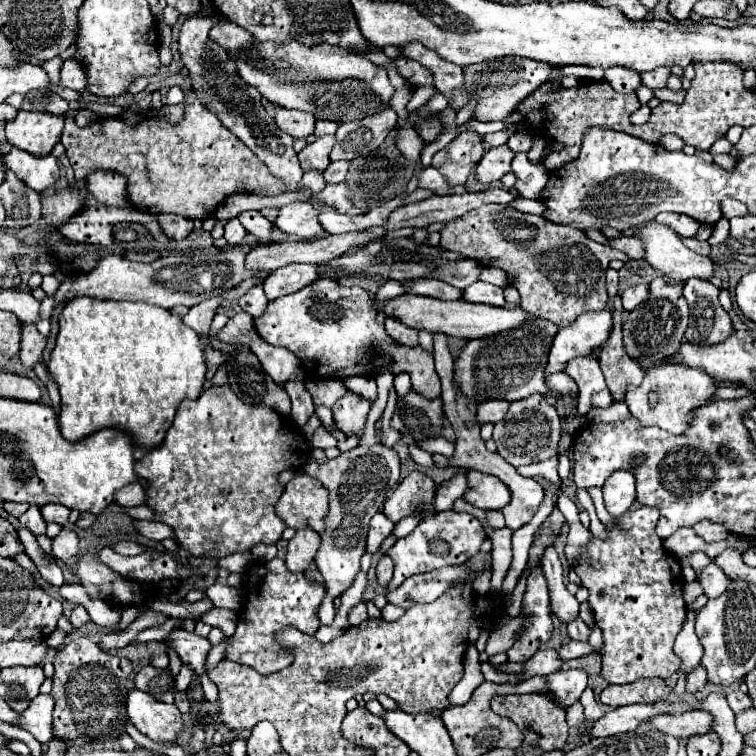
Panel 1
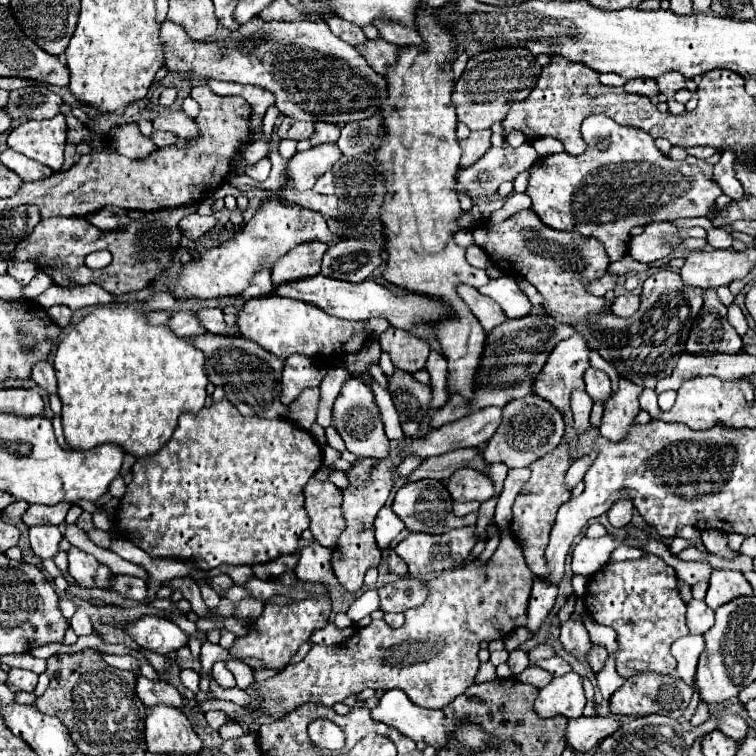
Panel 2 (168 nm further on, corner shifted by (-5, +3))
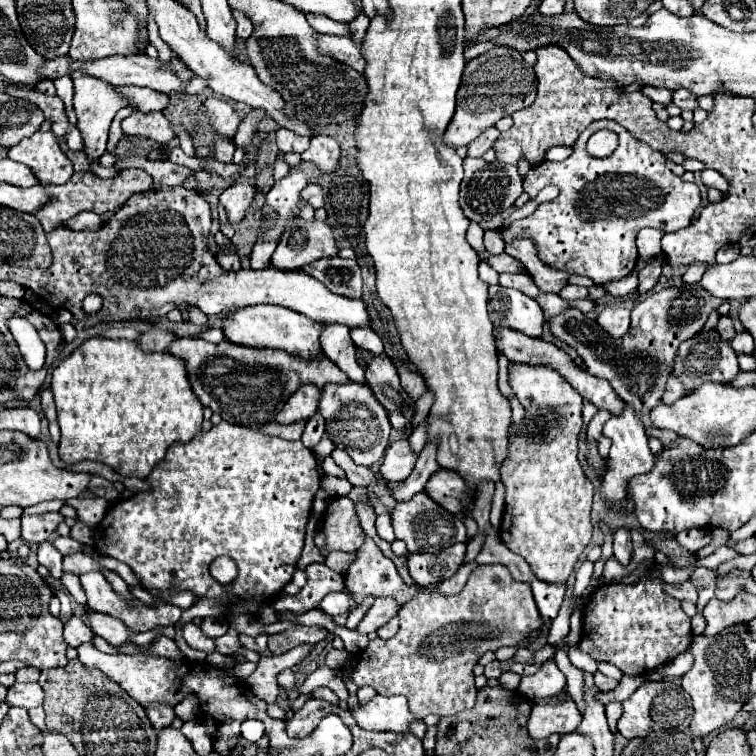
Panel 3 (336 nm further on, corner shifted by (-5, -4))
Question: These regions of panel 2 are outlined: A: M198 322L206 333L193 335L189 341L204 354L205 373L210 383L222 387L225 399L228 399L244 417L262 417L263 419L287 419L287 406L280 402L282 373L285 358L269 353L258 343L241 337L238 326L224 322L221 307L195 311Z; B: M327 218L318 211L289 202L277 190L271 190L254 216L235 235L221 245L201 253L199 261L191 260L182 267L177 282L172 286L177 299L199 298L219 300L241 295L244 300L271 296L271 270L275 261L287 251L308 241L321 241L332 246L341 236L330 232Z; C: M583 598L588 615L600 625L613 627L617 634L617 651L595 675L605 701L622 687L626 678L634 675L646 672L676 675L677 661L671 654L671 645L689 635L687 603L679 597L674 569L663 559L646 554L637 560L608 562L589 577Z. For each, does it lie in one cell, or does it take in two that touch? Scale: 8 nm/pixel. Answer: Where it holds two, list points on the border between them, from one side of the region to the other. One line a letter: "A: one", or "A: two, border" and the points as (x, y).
A: two, border (207, 332), (223, 334), (239, 336)
B: two, border (270, 270), (262, 266), (251, 277), (250, 283), (241, 294)
C: two, border (614, 655), (615, 670), (625, 678)

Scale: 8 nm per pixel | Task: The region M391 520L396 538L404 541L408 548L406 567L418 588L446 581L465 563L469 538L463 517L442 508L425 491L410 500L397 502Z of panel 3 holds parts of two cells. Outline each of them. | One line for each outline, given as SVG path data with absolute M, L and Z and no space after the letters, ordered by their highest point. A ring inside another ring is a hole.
M425 491L410 500L397 502L392 510L391 520L396 538L405 542L408 553L437 553L457 542L467 543L469 539L463 517L442 508L435 500L428 497Z
M467 543L456 544L437 553L408 553L406 567L417 587L425 588L446 581L465 563Z

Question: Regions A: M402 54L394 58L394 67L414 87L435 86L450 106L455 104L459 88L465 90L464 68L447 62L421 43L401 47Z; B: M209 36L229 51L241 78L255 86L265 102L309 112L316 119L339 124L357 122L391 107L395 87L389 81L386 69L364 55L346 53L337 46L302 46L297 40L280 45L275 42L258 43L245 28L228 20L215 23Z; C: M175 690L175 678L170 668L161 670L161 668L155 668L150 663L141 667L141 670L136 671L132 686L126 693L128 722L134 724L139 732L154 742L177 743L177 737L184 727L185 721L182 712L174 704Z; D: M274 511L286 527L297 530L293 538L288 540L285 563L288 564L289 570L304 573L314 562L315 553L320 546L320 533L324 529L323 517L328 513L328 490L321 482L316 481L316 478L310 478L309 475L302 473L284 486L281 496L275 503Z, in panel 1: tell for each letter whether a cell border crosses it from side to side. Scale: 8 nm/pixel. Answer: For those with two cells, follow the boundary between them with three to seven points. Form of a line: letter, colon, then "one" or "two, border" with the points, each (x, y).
A: two, border (404, 56), (416, 59), (427, 66), (432, 71), (434, 83)
B: one
C: two, border (132, 686), (150, 693), (165, 703), (173, 703)
D: two, border (295, 528), (307, 524), (319, 533)

